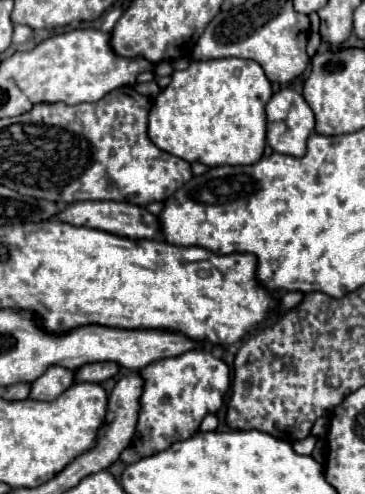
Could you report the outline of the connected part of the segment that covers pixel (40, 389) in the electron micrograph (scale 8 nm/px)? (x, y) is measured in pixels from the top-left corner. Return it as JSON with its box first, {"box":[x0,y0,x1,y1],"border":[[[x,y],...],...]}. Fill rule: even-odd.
{"box":[29,366,75,402],"border":[[[51,366],[31,384],[29,400],[51,402],[59,394],[63,394],[73,382],[75,382],[75,378],[73,378],[71,370],[65,370],[61,366]]]}

